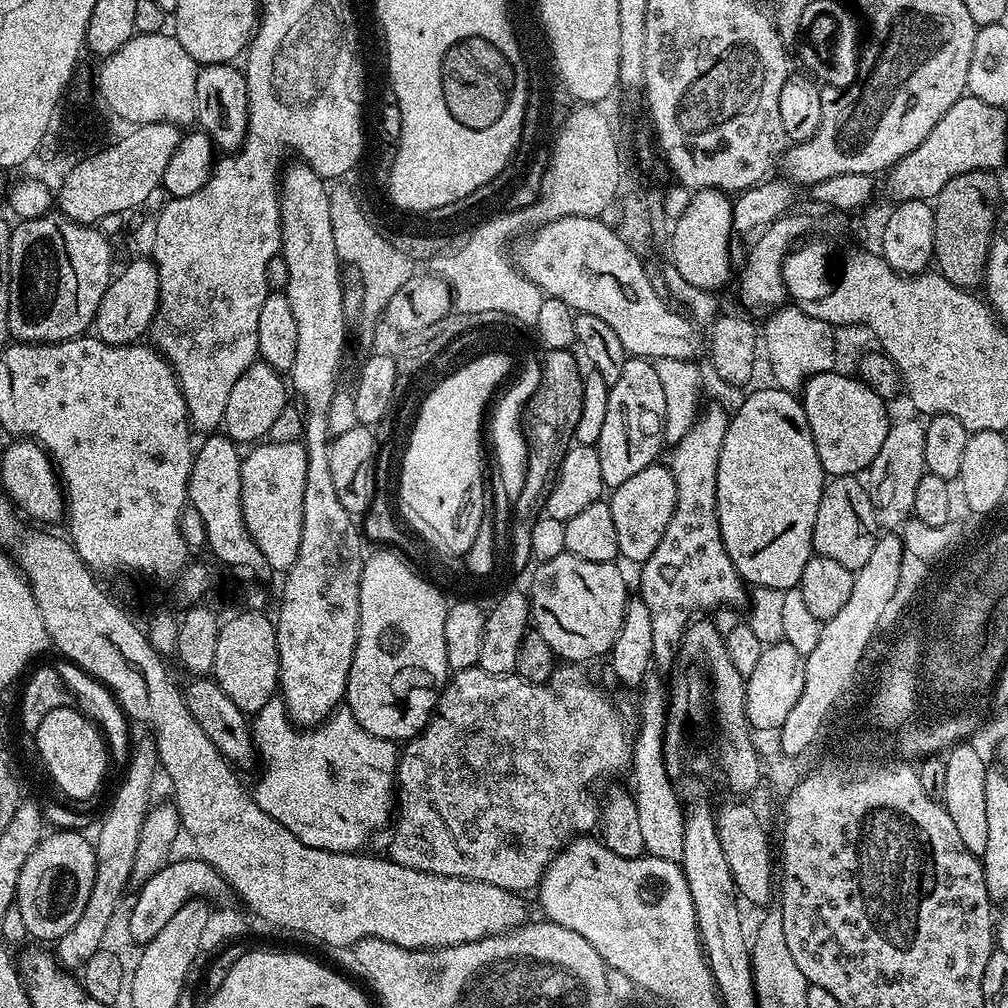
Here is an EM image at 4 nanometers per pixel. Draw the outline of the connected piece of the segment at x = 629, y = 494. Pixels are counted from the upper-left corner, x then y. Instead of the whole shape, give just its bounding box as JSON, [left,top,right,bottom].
[610,462,676,566]

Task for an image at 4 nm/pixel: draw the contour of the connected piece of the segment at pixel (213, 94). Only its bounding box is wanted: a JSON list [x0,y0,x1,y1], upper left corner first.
[194,62,248,154]

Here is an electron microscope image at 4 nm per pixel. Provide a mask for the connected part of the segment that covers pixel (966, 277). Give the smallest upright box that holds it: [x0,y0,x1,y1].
[932,172,1002,290]

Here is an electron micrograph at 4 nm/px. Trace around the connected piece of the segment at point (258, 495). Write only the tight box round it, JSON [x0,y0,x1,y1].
[241,440,306,573]

